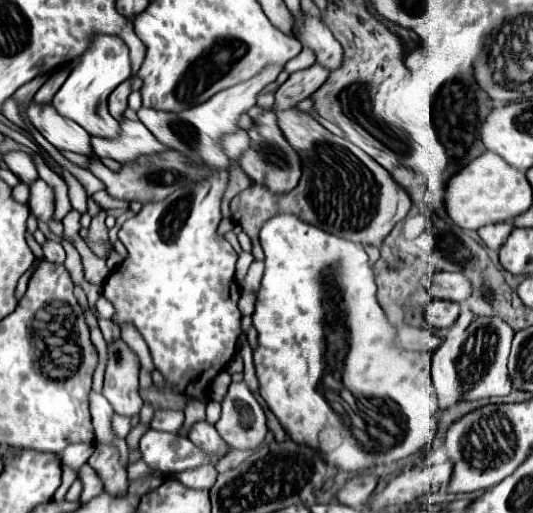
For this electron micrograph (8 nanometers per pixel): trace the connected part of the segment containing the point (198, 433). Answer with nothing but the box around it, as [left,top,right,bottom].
[189,422,229,454]

